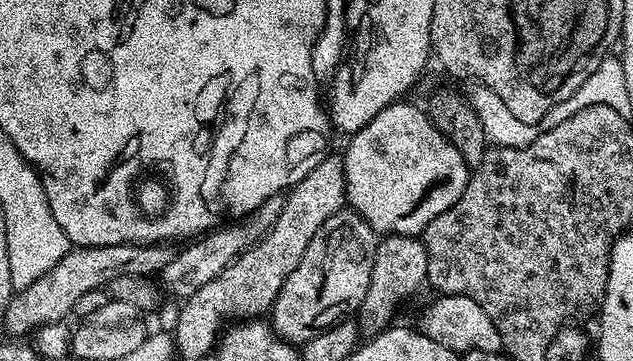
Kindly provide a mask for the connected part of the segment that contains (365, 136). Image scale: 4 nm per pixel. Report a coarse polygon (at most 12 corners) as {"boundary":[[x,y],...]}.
{"boundary":[[390,104],[349,137],[346,204],[415,236],[471,165],[425,107]]}

